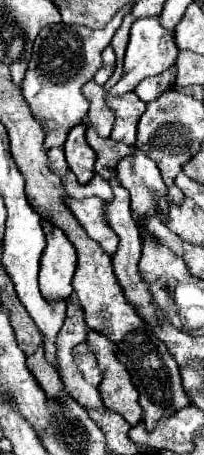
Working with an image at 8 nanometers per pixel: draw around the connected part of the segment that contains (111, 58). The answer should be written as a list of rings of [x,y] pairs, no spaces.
[[[107,46],[105,52],[103,52],[103,64],[97,70],[97,74],[93,76],[93,82],[95,84],[105,84],[109,80],[109,76],[113,74],[113,70],[115,70],[115,54],[113,54],[111,46]]]

